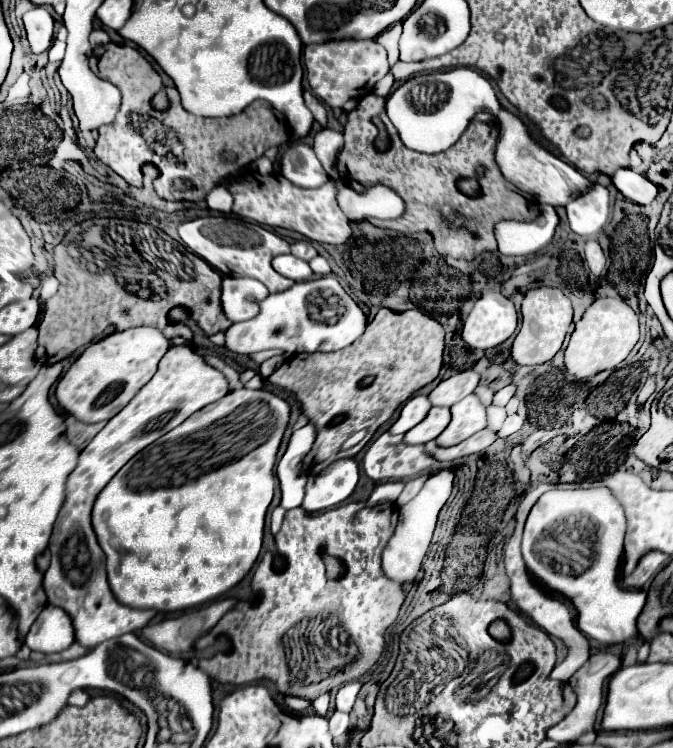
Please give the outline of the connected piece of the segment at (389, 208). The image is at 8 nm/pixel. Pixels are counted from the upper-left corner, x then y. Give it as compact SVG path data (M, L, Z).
M346 183L344 188L340 188L338 202L350 220L366 220L368 216L388 220L398 218L404 212L400 196L386 186L372 186L364 194L356 194Z

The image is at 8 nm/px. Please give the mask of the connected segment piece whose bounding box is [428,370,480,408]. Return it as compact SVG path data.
M464 370L458 372L454 376L450 376L448 380L442 380L432 392L430 392L430 402L432 406L452 406L456 402L460 402L460 398L466 398L468 394L472 394L476 390L480 382L480 376L474 370Z

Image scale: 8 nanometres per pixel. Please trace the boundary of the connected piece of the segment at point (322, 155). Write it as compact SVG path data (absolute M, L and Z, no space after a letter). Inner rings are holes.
M324 128L314 136L314 152L318 152L320 162L328 162L330 178L340 178L338 170L336 170L336 156L338 156L338 150L342 148L342 144L344 144L344 140L336 130Z

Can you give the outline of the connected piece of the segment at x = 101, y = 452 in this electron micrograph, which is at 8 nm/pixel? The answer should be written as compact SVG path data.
M172 346L160 360L154 378L80 452L78 466L68 480L68 498L50 538L48 548L52 552L52 562L44 574L44 590L48 594L48 604L60 606L68 612L74 624L76 642L84 648L92 650L104 640L142 630L156 616L154 610L136 610L120 604L108 586L104 552L96 542L90 522L98 490L102 490L132 456L228 392L228 380L224 374L208 366L200 354L190 346Z

